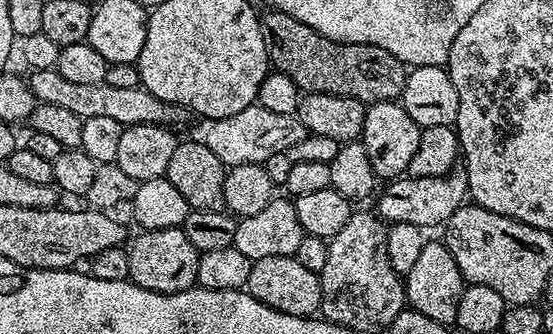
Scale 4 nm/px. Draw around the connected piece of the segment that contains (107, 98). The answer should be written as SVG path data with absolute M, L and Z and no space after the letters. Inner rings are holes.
M30 70L28 81L35 98L41 104L57 104L60 108L68 108L68 112L76 112L76 116L91 118L92 116L108 116L111 120L120 120L123 128L136 124L152 124L178 128L188 112L182 106L168 104L160 100L160 96L152 96L142 85L136 88L116 88L113 84L101 82L100 84L72 84L64 80L60 72L52 70Z

